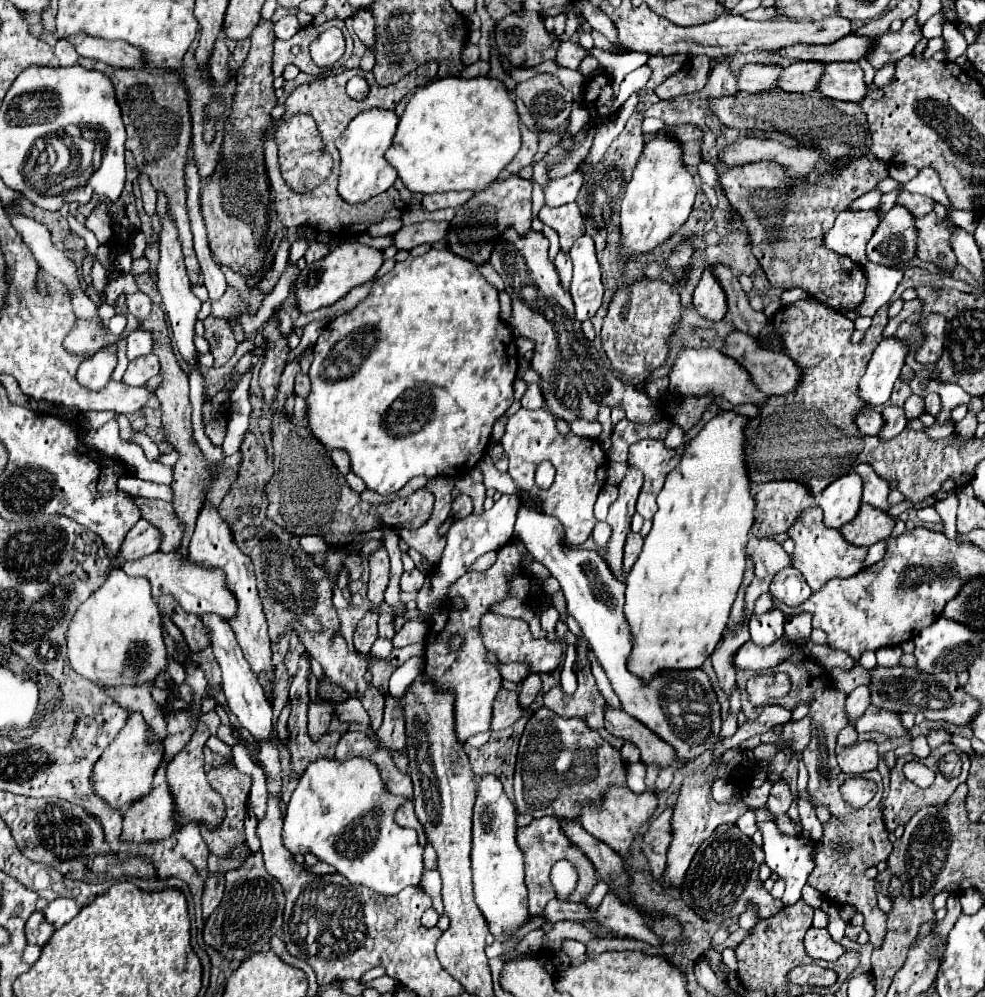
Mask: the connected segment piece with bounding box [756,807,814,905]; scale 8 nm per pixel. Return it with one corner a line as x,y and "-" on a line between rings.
760,807
756,809
756,819
758,819
758,829
764,835
764,853
766,853
766,865
786,883
786,891
782,897
784,905
792,905
800,899
800,891
806,885
806,879
810,875
810,871
814,869
814,841
810,837
786,837
782,835
776,825
774,825
774,817
766,815
766,809

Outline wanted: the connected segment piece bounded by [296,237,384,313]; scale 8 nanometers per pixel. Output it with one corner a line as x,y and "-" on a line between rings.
346,239
342,245
338,245
334,251
326,255
326,259
320,259
320,263
308,263
298,279
296,279
296,297
298,297
298,309
302,313
316,311
320,307
336,303
342,295
346,295
352,287
362,285
364,281
374,279
378,269
384,263
384,255
380,249
362,245
358,239

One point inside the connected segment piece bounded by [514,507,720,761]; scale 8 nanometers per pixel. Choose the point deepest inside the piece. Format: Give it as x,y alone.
680,706

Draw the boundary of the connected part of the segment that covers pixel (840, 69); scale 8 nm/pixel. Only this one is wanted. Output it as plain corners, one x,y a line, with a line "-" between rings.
836,61
826,65
818,89
830,99
858,103
866,97
868,85
864,83
864,71
858,63

